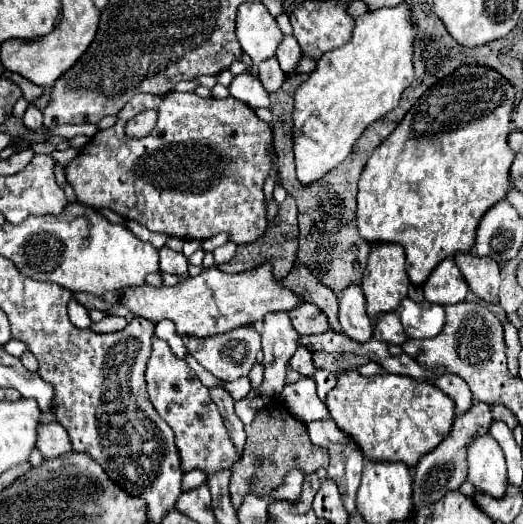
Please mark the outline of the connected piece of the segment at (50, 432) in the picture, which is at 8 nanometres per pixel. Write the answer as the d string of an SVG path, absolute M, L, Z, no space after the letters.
M39 421L37 435L39 435L37 449L43 453L45 459L57 459L71 451L69 435L57 421L49 421L49 423Z

